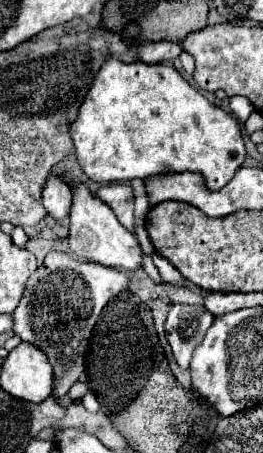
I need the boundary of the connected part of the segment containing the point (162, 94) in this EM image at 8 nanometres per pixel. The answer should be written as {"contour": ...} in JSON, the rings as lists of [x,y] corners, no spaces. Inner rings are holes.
{"contour":[[[105,59],[101,71],[97,71],[81,107],[77,119],[69,129],[75,145],[77,161],[87,177],[101,183],[131,181],[135,177],[151,177],[159,173],[203,173],[209,189],[221,189],[241,167],[245,159],[245,145],[241,139],[239,121],[231,113],[209,103],[197,89],[193,89],[177,69],[169,65],[133,63],[125,65],[117,59]]]}

